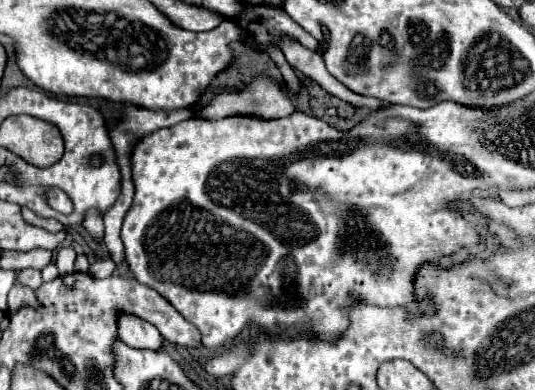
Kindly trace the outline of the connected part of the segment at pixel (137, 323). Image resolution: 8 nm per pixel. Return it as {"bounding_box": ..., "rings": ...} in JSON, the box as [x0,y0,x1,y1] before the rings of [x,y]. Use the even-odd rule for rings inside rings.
{"bounding_box":[117,315,163,351],"rings":[[[121,315],[117,319],[117,333],[123,343],[127,343],[129,347],[137,347],[137,349],[157,351],[163,341],[159,331],[151,323],[135,315]]]}

